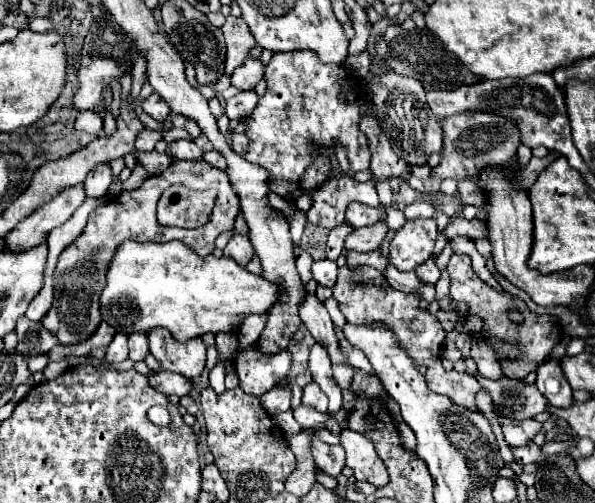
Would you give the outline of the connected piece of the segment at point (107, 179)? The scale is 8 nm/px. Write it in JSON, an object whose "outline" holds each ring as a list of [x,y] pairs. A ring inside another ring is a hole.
{"outline":[[[109,164],[97,166],[97,168],[95,168],[93,172],[89,172],[89,176],[85,178],[87,196],[89,196],[89,198],[103,198],[111,182],[113,182],[111,166],[109,166]]]}

